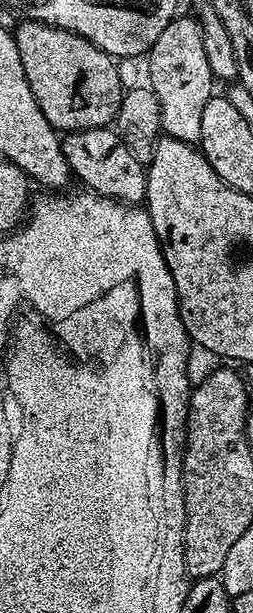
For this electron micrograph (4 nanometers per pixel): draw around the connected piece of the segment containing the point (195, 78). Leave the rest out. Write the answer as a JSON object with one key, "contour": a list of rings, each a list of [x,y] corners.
{"contour":[[[192,16],[173,18],[166,24],[166,28],[162,28],[162,36],[154,40],[152,49],[146,55],[146,61],[149,78],[147,81],[160,101],[161,131],[179,142],[199,143],[202,132],[202,108],[206,108],[208,99],[214,94],[214,79],[210,72],[210,64],[206,64],[200,23]]]}

